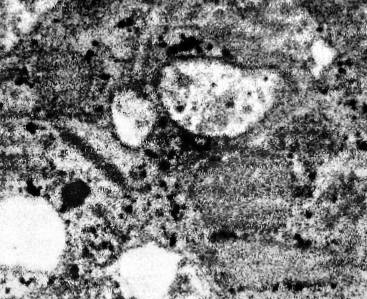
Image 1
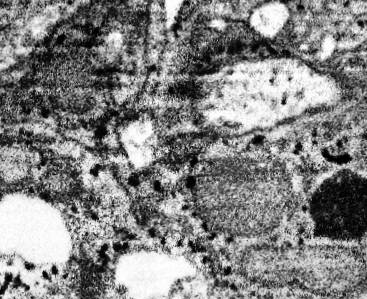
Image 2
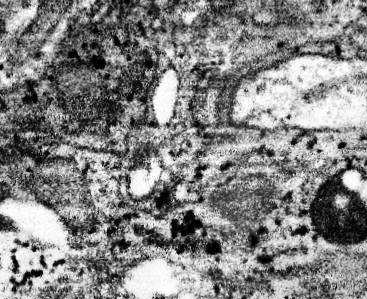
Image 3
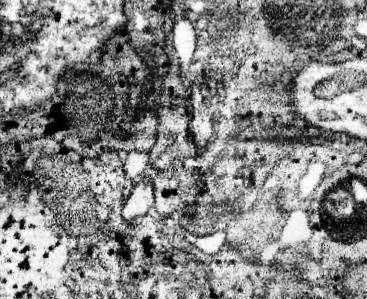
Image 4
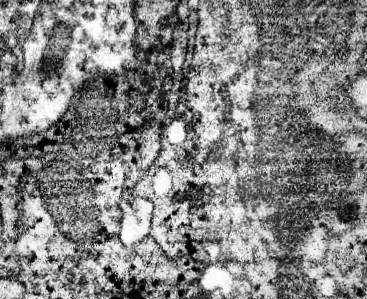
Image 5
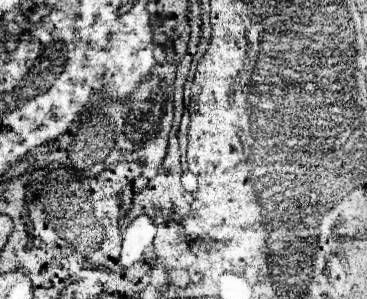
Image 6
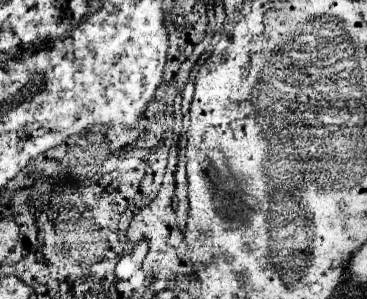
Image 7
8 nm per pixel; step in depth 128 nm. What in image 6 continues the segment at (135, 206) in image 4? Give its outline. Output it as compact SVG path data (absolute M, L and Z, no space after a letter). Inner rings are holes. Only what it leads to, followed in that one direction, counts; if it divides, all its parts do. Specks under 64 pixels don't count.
M142 214L134 218L132 224L128 224L124 238L122 238L122 256L120 262L124 266L132 266L142 258L146 250L152 248L152 240L156 236L156 226L150 220L150 216Z

